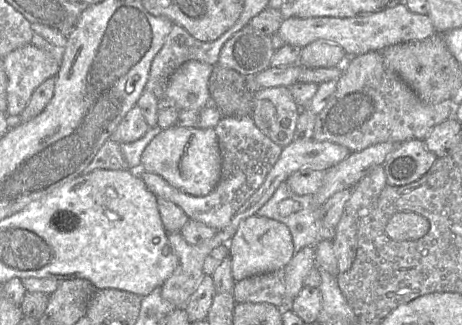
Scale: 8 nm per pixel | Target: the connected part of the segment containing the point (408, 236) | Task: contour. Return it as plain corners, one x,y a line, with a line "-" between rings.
398,212
389,219
385,232
395,241
413,241
422,238
429,231
429,221
414,212

